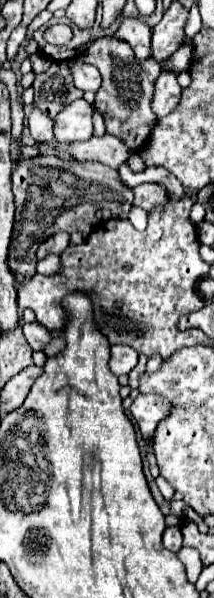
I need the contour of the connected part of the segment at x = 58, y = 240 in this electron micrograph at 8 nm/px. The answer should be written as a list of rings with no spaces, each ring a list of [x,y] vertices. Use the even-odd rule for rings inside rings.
[[[65,232],[53,234],[45,242],[41,242],[41,246],[37,248],[37,258],[43,260],[47,254],[61,254],[67,246],[69,246],[69,234],[65,234]]]

